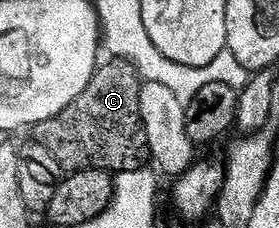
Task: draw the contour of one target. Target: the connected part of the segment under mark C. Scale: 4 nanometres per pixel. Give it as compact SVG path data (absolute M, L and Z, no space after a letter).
M110 59L99 64L94 78L52 119L33 126L33 140L60 163L63 174L69 175L99 169L111 175L143 168L148 161L146 136L138 111L140 78L126 61Z

